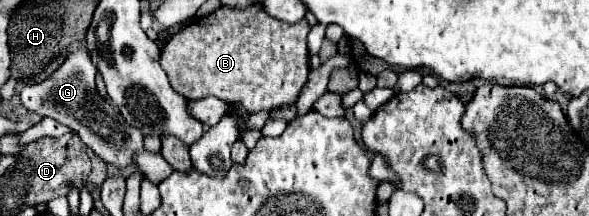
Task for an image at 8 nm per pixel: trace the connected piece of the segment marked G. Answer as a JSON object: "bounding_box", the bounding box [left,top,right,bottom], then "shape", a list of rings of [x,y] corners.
{"bounding_box":[19,47,143,169],"shape":[[[77,47],[69,51],[65,61],[57,67],[57,71],[53,71],[51,77],[37,85],[25,85],[19,97],[27,111],[37,113],[39,117],[51,117],[71,127],[83,139],[83,143],[91,147],[103,161],[125,169],[129,163],[133,163],[133,151],[143,147],[143,133],[123,121],[119,109],[109,99],[103,99],[99,95],[95,87],[95,77],[97,69],[87,47]]]}

